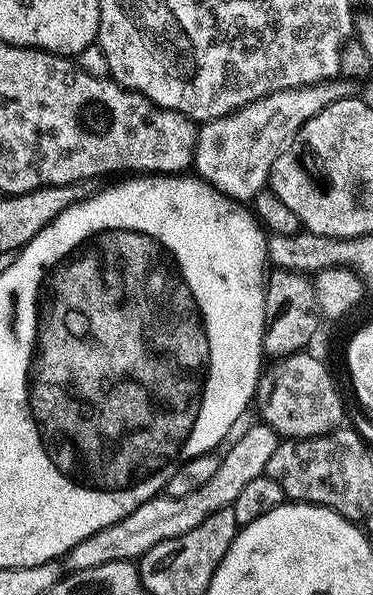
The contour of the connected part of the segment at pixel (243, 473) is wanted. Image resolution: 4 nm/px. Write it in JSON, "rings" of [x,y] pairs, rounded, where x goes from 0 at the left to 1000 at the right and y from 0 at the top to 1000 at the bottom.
{"rings":[[[689,709],[678,719],[660,721],[633,741],[627,739],[619,741],[622,755],[592,765],[584,790],[574,795],[574,803],[552,810],[552,817],[488,837],[432,830],[408,840],[381,844],[381,850],[338,864],[338,871],[292,881],[260,894],[239,894],[231,906],[182,926],[177,946],[185,948],[185,956],[193,961],[217,961],[252,951],[284,951],[284,945],[308,941],[373,943],[375,936],[394,931],[405,921],[424,918],[424,911],[477,904],[520,891],[520,884],[542,884],[542,877],[552,877],[563,864],[598,854],[619,854],[627,837],[638,837],[643,825],[673,807],[710,798],[724,766],[756,741],[732,719],[705,709]]]}

